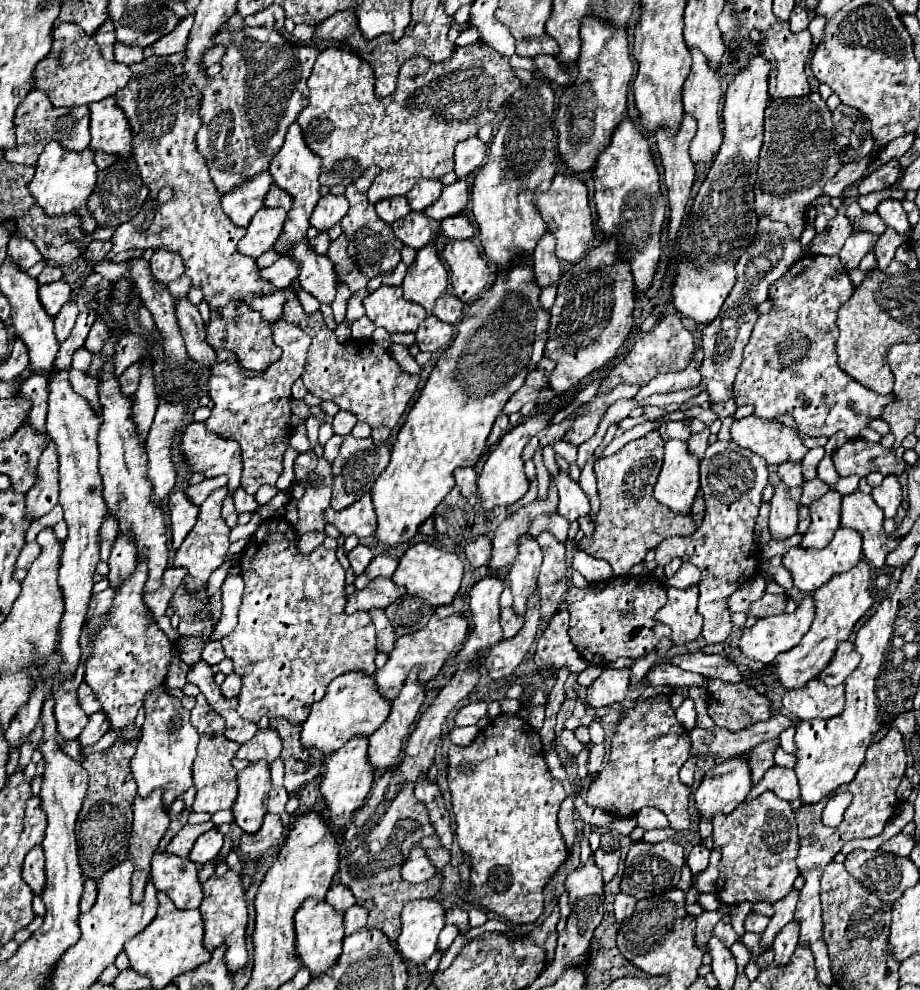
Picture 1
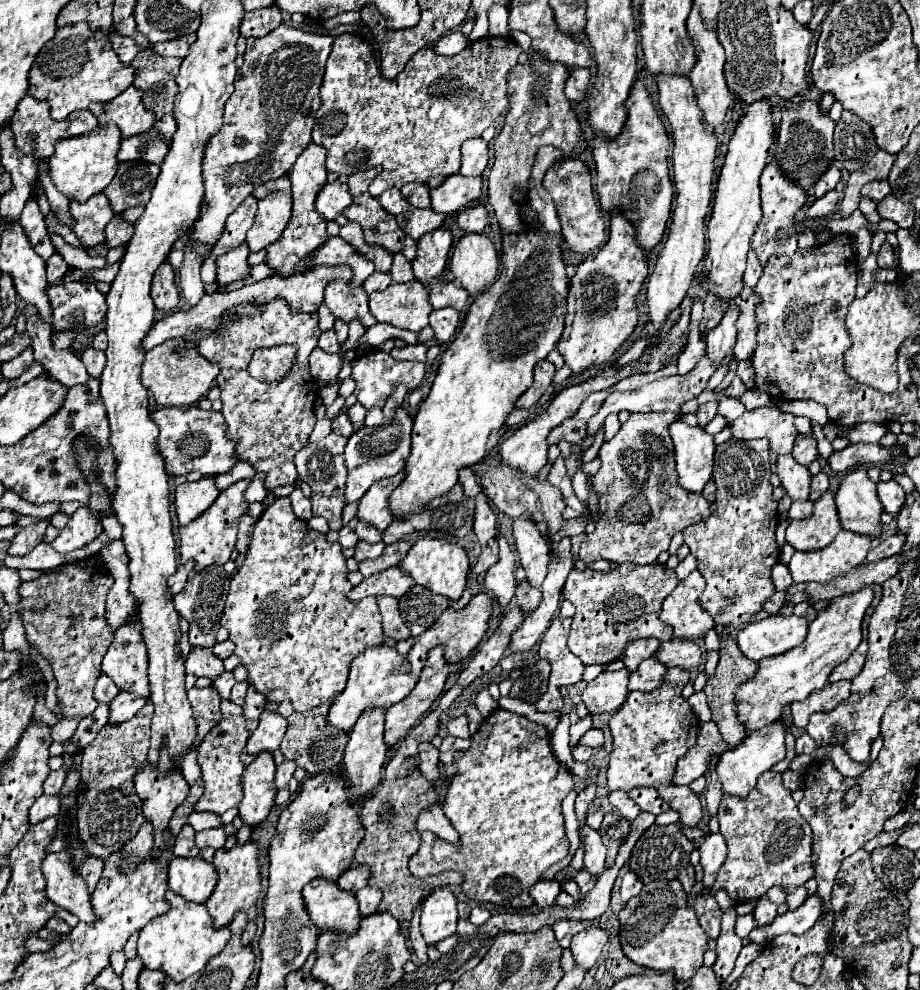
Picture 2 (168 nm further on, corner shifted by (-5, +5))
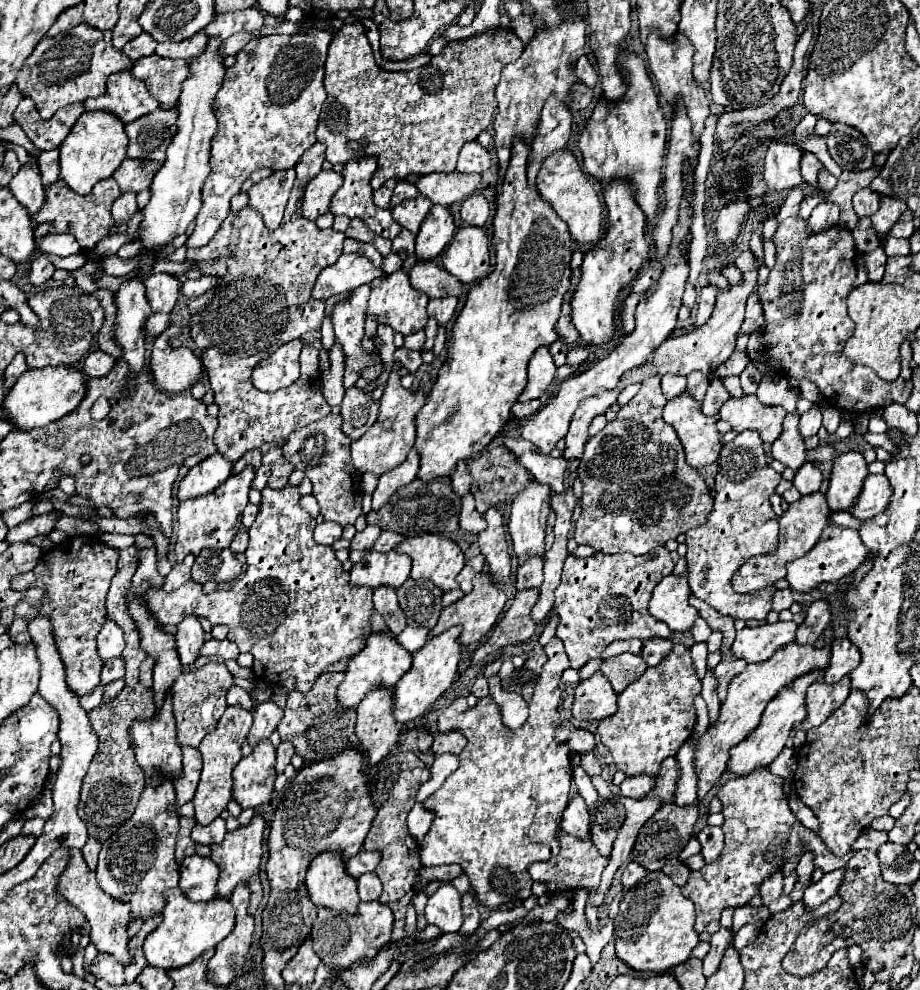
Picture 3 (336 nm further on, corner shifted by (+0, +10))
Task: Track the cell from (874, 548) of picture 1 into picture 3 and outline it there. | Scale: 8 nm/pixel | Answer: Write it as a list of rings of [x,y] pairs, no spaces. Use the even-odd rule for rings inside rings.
[[[848,451],[836,457],[830,487],[826,491],[826,499],[832,511],[852,511],[858,495],[862,493],[862,483],[868,477],[868,465],[858,451]]]

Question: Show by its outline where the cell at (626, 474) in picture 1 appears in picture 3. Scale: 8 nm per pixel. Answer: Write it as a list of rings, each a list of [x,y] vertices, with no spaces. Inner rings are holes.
[[[648,377],[642,381],[638,395],[618,411],[616,419],[610,421],[596,437],[588,439],[578,467],[578,477],[584,483],[584,495],[580,501],[582,517],[578,519],[574,531],[578,545],[590,545],[600,553],[644,555],[654,547],[664,545],[668,539],[676,539],[680,533],[686,533],[706,521],[712,511],[710,491],[698,471],[688,467],[676,431],[664,423],[664,405],[666,399],[660,391],[660,377]]]

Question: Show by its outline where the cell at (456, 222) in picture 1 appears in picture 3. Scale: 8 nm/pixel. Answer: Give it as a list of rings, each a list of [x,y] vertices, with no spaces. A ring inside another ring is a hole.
[[[472,195],[462,203],[460,217],[462,217],[464,225],[482,227],[488,221],[488,215],[490,215],[490,205],[482,195]]]

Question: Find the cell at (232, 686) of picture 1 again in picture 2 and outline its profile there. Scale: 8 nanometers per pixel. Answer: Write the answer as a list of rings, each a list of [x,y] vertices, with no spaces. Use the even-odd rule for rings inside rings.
[[[237,682],[237,684],[233,686],[233,690],[231,690],[229,700],[231,700],[233,704],[237,704],[237,706],[243,706],[243,704],[245,704],[245,694],[247,694],[247,684],[245,684],[245,682]]]

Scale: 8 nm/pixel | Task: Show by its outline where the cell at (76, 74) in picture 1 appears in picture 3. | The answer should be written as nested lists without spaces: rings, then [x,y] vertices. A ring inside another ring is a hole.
[[[80,25],[74,31],[70,29],[56,37],[44,37],[34,49],[34,53],[26,59],[24,67],[16,77],[20,93],[36,103],[42,119],[50,119],[54,111],[70,103],[104,95],[108,75],[132,67],[132,61],[118,49],[114,49],[110,31],[106,33],[98,31],[94,43],[86,43],[86,29],[88,29],[86,25]]]

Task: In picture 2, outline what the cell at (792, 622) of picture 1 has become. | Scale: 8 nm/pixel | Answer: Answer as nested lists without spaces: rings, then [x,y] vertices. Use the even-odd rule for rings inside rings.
[[[769,616],[765,620],[747,624],[737,634],[741,652],[759,662],[767,656],[783,654],[799,646],[807,636],[807,620],[801,616]]]

